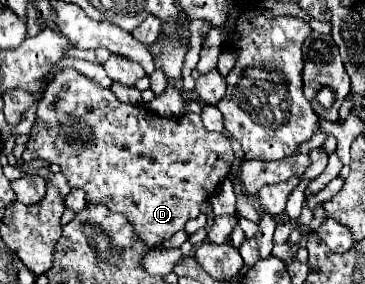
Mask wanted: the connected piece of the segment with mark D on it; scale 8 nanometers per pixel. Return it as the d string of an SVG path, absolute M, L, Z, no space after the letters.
M64 67L52 77L40 97L36 121L22 159L46 159L58 165L70 187L78 187L86 193L88 205L106 205L110 211L126 215L136 231L136 239L148 247L158 247L164 239L184 229L188 219L200 215L200 203L210 199L218 183L226 179L234 163L234 151L224 135L204 131L200 115L196 113L186 113L176 119L158 117L146 107L118 101L110 89L102 89L76 69Z

